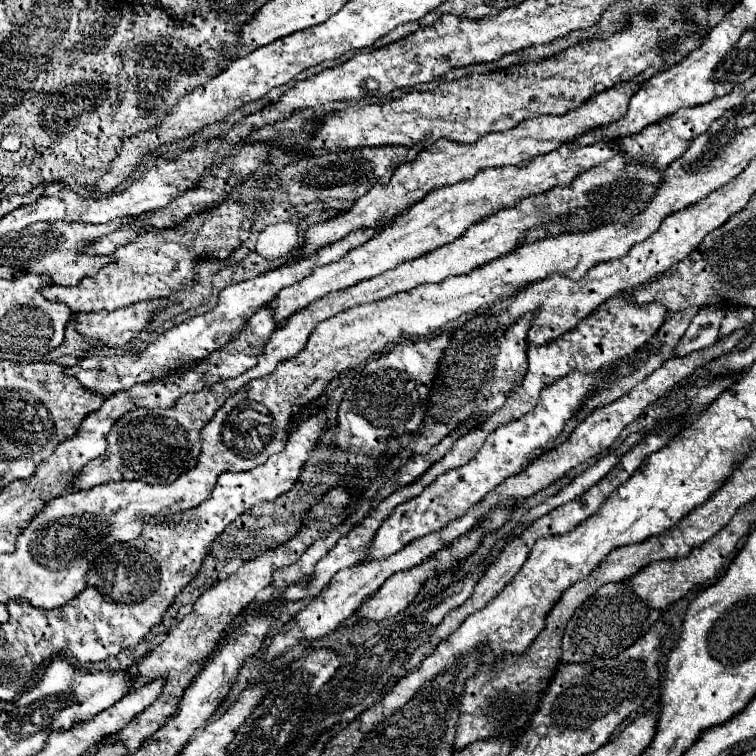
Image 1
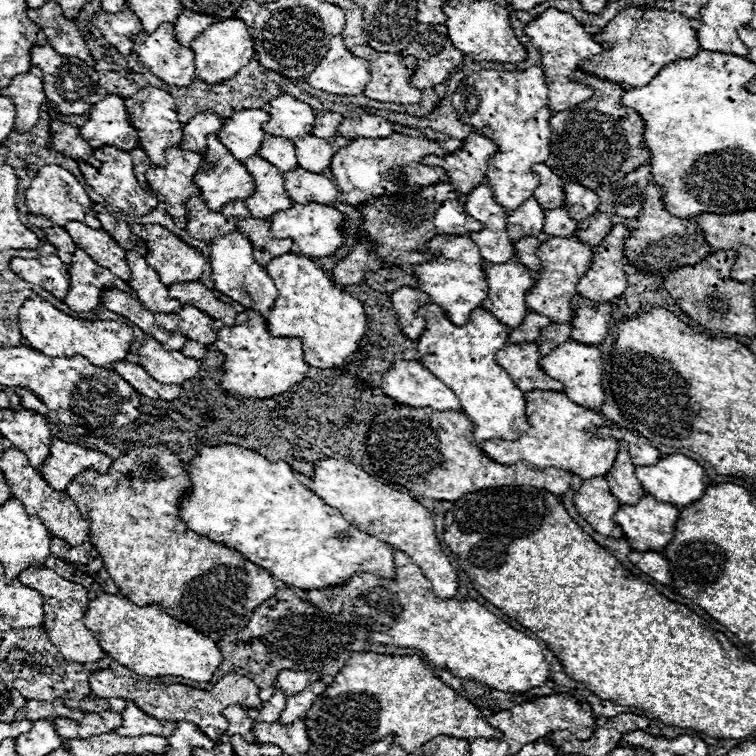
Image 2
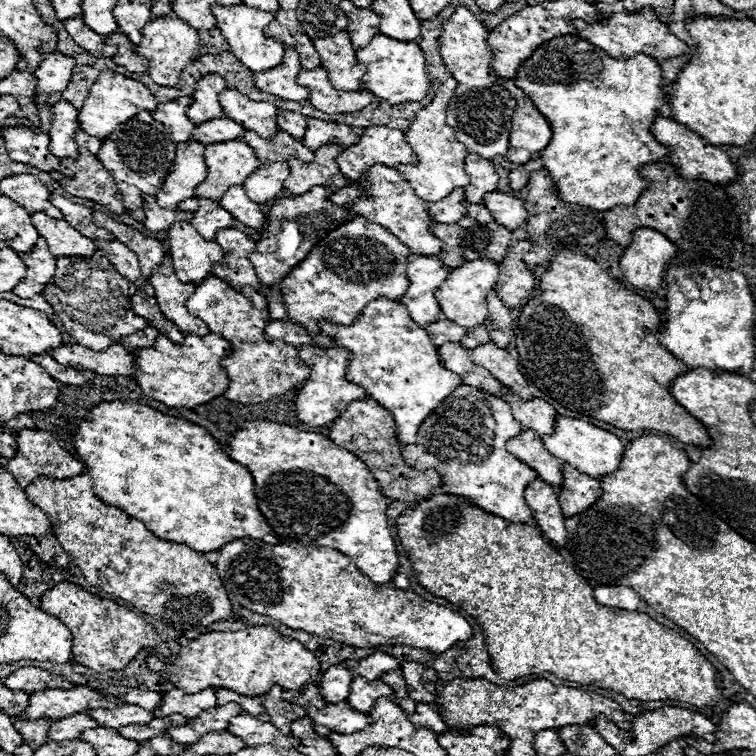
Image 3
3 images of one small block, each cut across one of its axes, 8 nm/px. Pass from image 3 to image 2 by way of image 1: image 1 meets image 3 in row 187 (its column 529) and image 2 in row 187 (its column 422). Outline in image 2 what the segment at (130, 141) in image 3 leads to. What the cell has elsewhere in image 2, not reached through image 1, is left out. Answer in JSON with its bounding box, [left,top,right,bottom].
[146,146,202,218]

